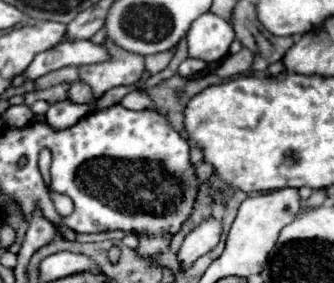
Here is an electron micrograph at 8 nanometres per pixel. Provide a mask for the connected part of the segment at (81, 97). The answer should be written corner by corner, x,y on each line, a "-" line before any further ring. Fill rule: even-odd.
74,82
70,86
70,94
68,94
68,100
76,102
76,104
84,104
92,98
92,88
86,84
86,82

